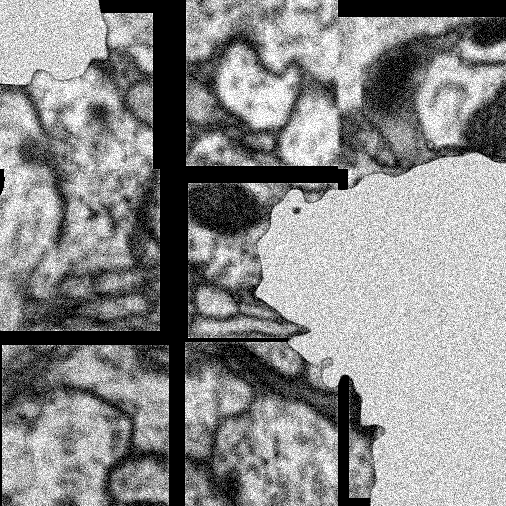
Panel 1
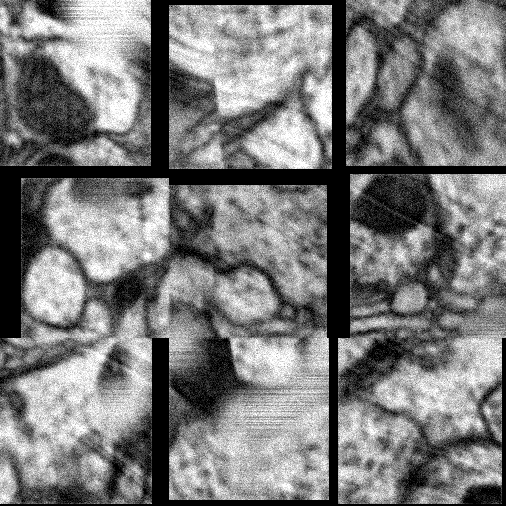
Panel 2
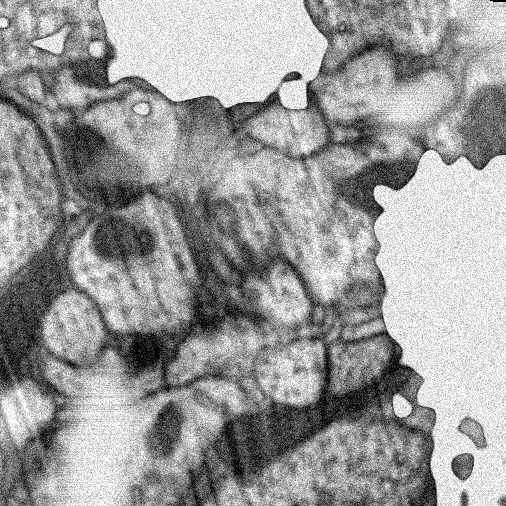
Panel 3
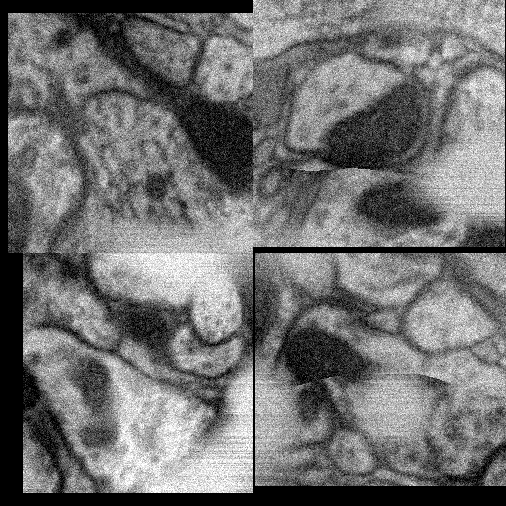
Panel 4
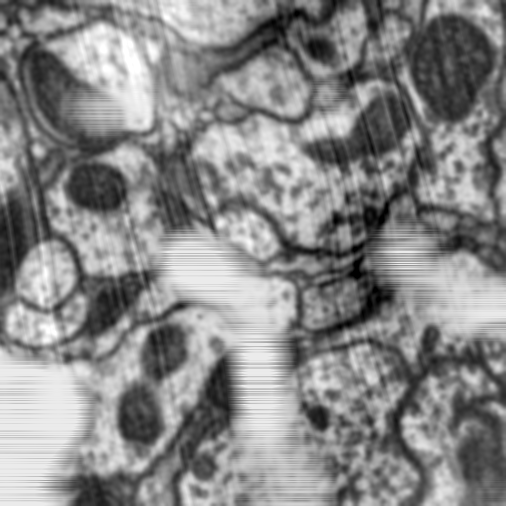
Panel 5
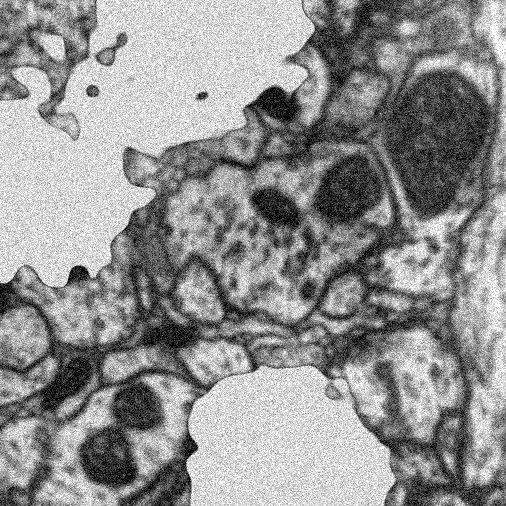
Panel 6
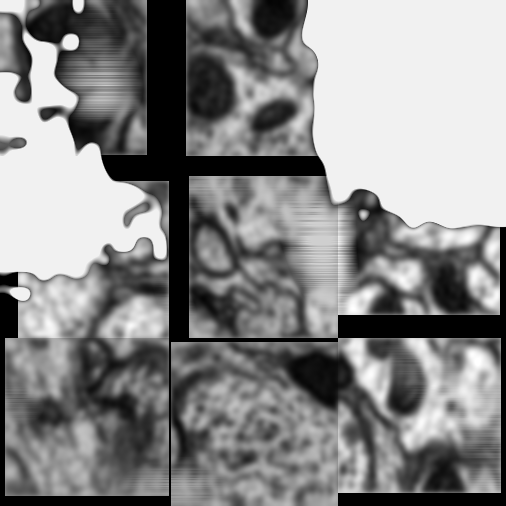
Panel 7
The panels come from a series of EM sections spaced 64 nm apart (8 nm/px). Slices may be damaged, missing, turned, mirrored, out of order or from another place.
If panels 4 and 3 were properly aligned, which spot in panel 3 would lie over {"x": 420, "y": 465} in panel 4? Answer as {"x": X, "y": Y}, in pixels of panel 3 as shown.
{"x": 359, "y": 293}

